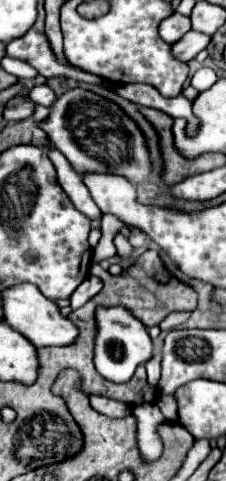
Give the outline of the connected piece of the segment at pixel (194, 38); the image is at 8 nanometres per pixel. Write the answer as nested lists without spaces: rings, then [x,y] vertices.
[[[190,31],[186,33],[186,37],[182,37],[182,41],[174,43],[172,53],[182,59],[182,61],[190,61],[194,59],[202,49],[206,49],[210,43],[210,35],[200,33],[200,31]]]

